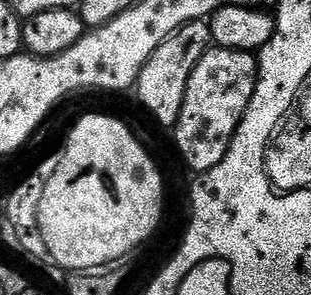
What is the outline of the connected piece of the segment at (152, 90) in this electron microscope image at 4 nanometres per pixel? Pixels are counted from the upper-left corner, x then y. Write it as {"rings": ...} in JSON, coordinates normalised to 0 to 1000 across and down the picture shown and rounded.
{"rings":[[[669,71],[605,75],[556,112],[547,129],[524,136],[524,149],[511,149],[511,163],[498,163],[498,176],[486,190],[486,203],[473,203],[473,217],[460,217],[460,244],[447,244],[434,315],[453,342],[453,359],[508,414],[518,427],[553,434],[566,427],[576,407],[576,380],[588,366],[588,325],[601,312],[601,271],[614,271],[614,244],[627,244],[627,217],[640,217],[640,203],[653,203],[653,190],[678,166],[685,125],[678,122],[678,95]]]}

